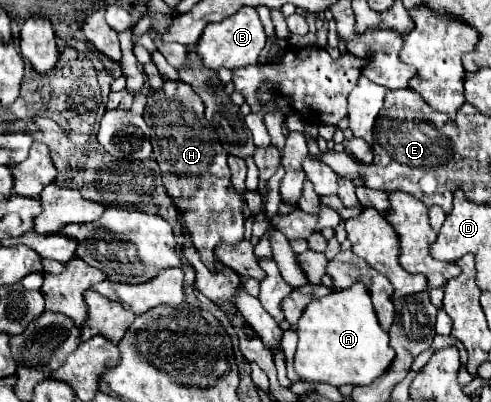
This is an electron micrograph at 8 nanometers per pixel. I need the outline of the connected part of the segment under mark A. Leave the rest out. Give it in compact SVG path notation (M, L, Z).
M364 284L334 290L324 298L312 300L304 308L296 332L300 340L294 370L304 380L326 382L332 386L372 384L394 360L394 350L388 346L388 334L376 320L370 294Z

